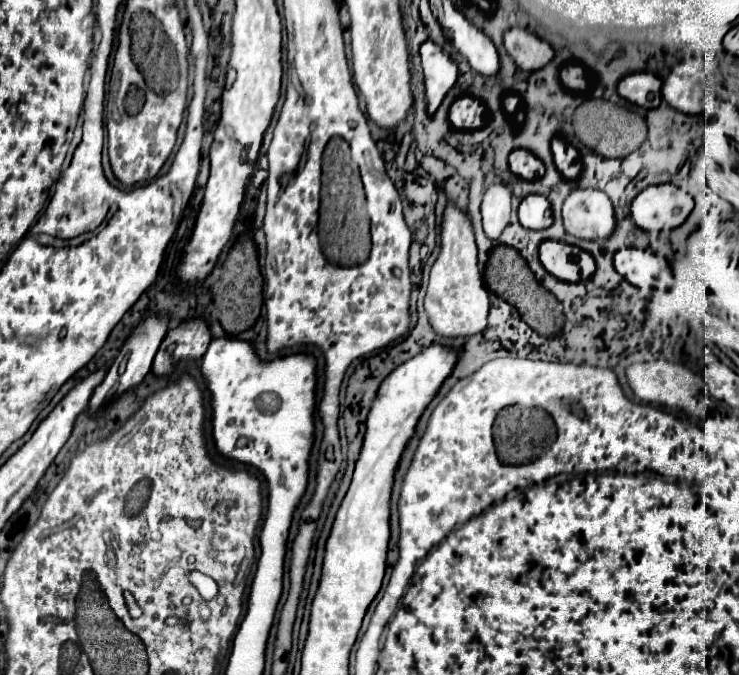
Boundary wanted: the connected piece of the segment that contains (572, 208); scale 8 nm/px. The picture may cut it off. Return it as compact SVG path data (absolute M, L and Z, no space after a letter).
M574 189L562 207L564 227L574 237L602 241L616 231L616 213L610 197L596 189Z

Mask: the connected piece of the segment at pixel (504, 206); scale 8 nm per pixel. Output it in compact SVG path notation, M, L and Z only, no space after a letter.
M492 183L484 191L482 199L482 221L484 221L484 231L490 239L498 239L504 227L510 221L510 201L512 201L512 191L504 183Z

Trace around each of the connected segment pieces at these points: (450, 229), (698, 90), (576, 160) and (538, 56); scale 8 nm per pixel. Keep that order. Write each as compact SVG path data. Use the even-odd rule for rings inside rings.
M448 203L444 211L440 245L442 249L436 263L430 269L430 283L424 297L424 309L428 313L428 321L432 323L432 329L440 337L446 339L472 337L486 329L490 299L482 281L482 273L478 269L476 243L470 219L452 203Z
M694 57L672 67L662 85L662 97L670 107L688 115L696 115L702 113L704 87L706 75L702 71L702 61Z
M554 139L552 141L552 155L554 155L554 163L558 167L558 171L568 179L568 181L576 181L582 173L582 159L576 147L572 147L568 141L562 139Z
M514 27L510 31L506 31L504 47L522 71L542 69L544 61L554 59L554 49L546 41L542 41L540 37L536 37L530 31L516 29L516 33L514 33Z

